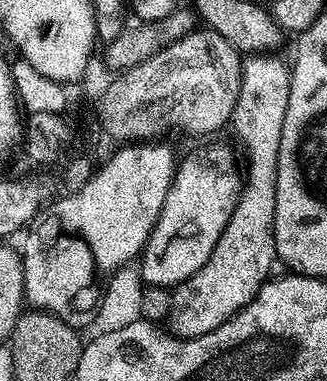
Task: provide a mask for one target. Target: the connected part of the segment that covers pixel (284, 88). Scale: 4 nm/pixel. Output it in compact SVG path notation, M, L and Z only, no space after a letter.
M247 56L242 59L243 79L237 92L237 104L231 113L230 125L235 126L235 134L241 145L247 149L247 166L245 162L245 181L239 195L239 203L225 224L225 232L221 232L221 240L213 248L209 260L201 264L193 276L179 283L170 291L171 307L165 319L174 337L196 338L213 332L221 324L225 324L239 311L245 309L253 300L264 282L272 277L271 265L276 265L275 253L275 209L277 208L277 164L281 148L281 128L285 124L285 112L289 108L289 88L291 87L291 72L288 63L283 63L279 56Z

